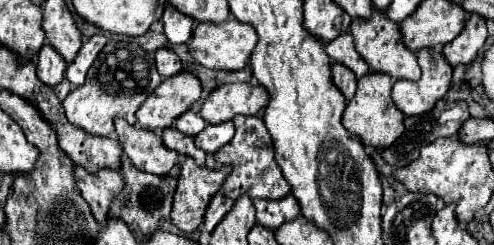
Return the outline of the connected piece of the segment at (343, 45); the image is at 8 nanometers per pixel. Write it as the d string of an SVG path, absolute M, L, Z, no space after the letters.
M349 33L339 35L335 41L331 41L331 43L327 45L327 49L325 49L325 51L327 51L329 59L333 59L333 61L337 61L337 63L345 65L347 69L351 69L351 71L355 73L355 77L357 77L357 79L369 73L369 67L365 65L363 57L355 51L353 37L351 37Z

